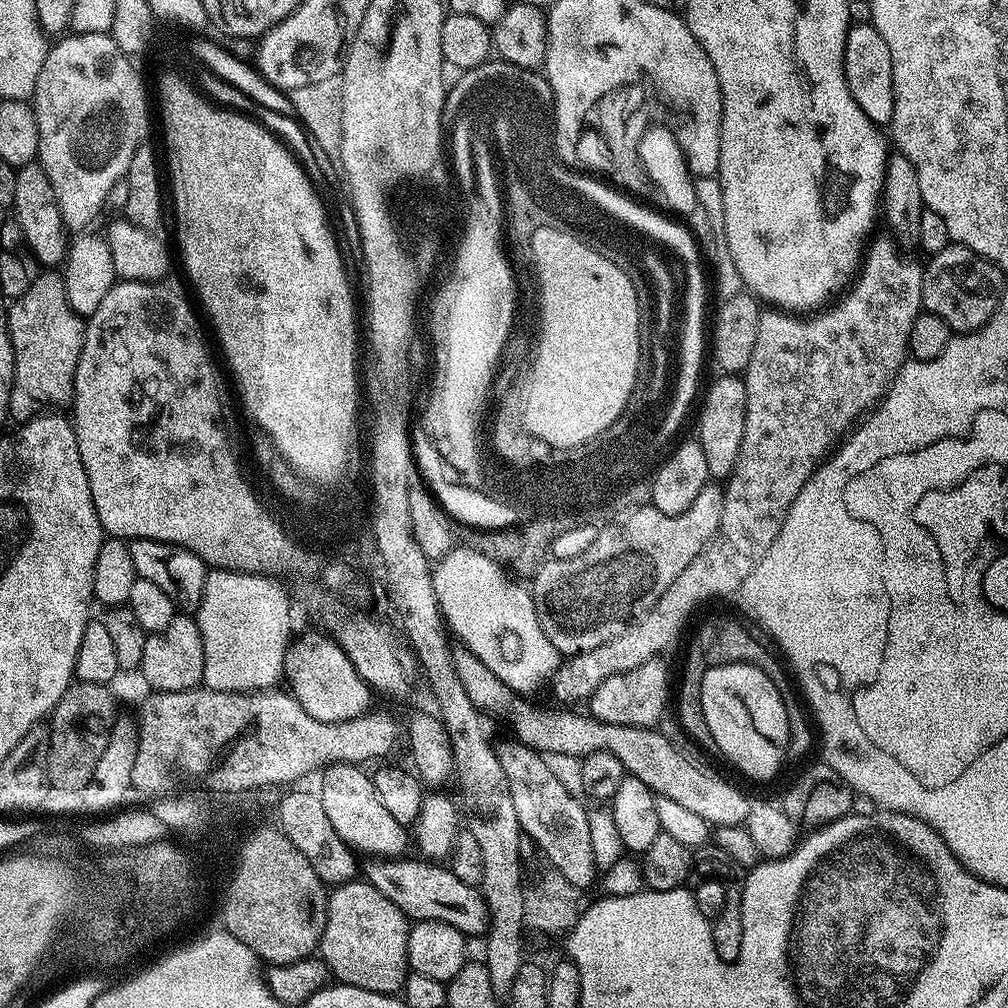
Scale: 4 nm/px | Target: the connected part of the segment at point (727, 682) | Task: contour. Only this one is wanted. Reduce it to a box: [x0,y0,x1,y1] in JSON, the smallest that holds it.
[702,664,791,780]

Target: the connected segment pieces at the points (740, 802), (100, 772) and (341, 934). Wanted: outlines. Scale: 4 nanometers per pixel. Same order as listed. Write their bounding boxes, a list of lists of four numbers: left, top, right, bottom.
[[451,646,751,828],[58,714,140,816],[318,878,410,994]]

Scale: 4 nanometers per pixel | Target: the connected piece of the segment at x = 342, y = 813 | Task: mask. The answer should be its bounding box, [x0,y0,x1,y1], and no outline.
[318,764,410,858]

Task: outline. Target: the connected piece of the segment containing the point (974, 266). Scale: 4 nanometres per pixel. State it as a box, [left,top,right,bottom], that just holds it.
[920,244,1006,334]

